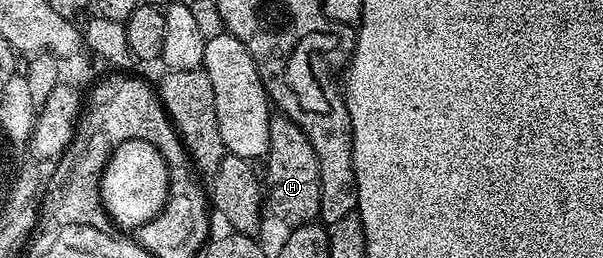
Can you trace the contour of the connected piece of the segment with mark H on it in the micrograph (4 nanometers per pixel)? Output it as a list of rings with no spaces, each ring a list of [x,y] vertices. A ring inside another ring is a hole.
[[[279,113],[273,114],[270,118],[270,145],[268,146],[268,154],[266,162],[263,164],[264,175],[268,178],[268,187],[266,183],[266,207],[272,210],[272,215],[280,223],[285,223],[288,229],[293,229],[300,226],[305,226],[310,222],[319,220],[320,218],[320,166],[318,165],[318,157],[314,153],[314,145],[310,145],[308,134],[304,132],[301,127],[294,121],[290,121],[285,115]]]

